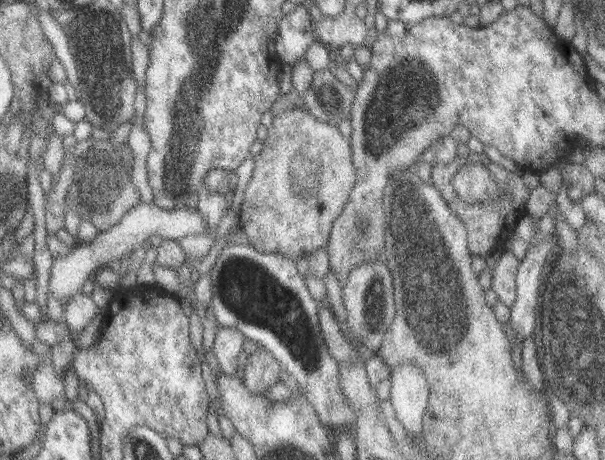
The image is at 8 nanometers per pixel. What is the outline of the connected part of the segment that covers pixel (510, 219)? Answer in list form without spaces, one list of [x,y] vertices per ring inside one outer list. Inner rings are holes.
[[[477,154],[469,156],[467,159],[456,156],[451,162],[442,165],[433,165],[428,181],[433,185],[439,194],[444,198],[445,204],[449,210],[461,221],[465,227],[466,247],[472,257],[478,256],[487,258],[487,255],[499,241],[506,241],[514,232],[515,223],[521,216],[524,200],[528,197],[528,190],[523,185],[522,178],[513,172],[505,170],[505,167],[489,161],[485,154]],[[466,161],[479,162],[483,164],[492,176],[496,187],[498,188],[498,197],[494,201],[483,201],[478,203],[468,203],[460,199],[453,190],[451,179],[457,172],[457,169],[465,164]]]

